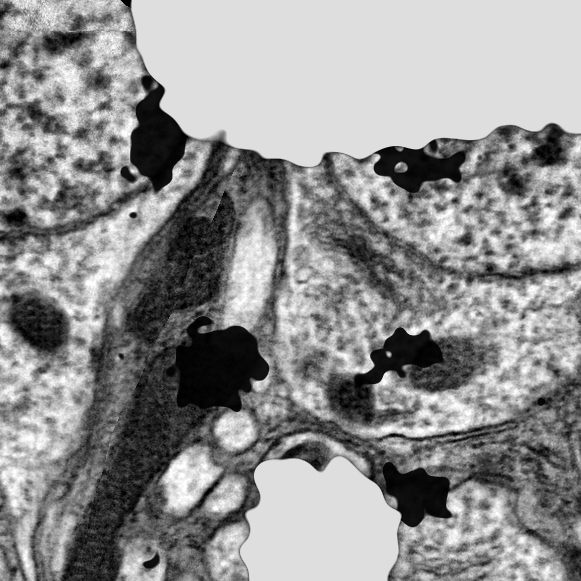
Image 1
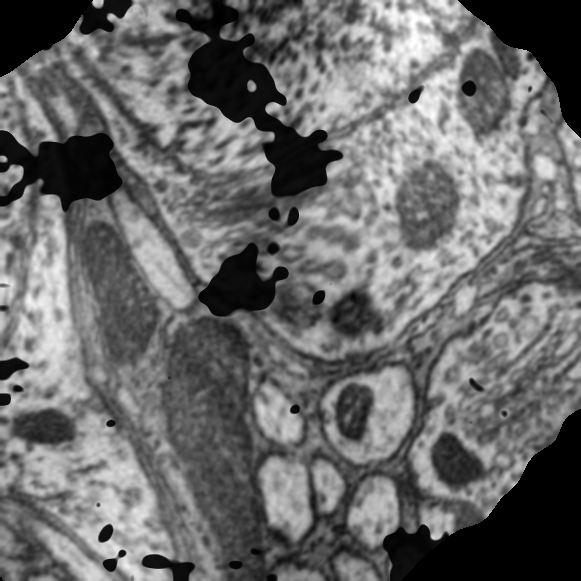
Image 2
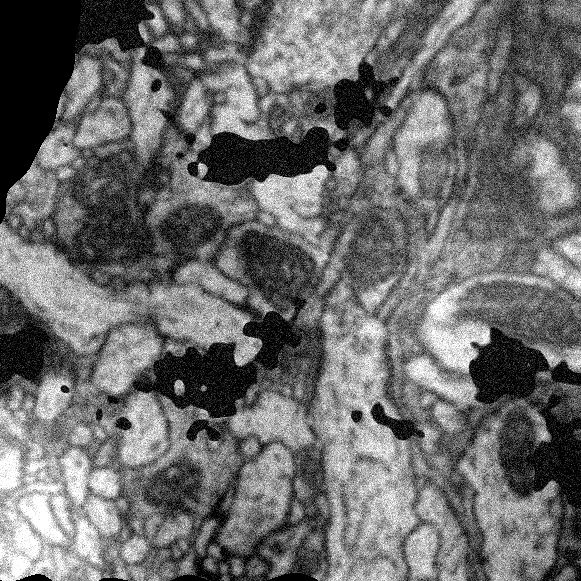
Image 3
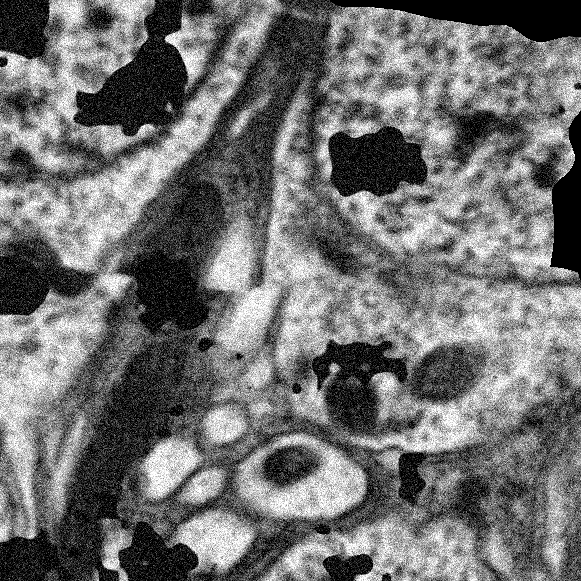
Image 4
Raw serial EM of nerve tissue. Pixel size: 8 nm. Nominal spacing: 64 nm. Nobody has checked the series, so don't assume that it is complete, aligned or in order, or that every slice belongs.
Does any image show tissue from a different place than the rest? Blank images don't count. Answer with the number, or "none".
3

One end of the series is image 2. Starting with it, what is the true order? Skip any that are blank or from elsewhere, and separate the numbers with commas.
2, 1, 4

